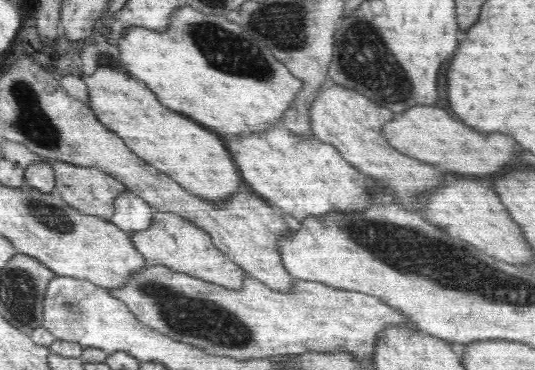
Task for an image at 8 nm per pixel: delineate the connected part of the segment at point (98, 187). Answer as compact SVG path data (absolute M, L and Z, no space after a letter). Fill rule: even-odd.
M53 161L55 173L54 193L62 196L62 199L70 206L84 214L94 214L105 220L111 220L114 213L114 198L120 195L127 187L114 179L106 172L95 167L80 167L71 163Z

